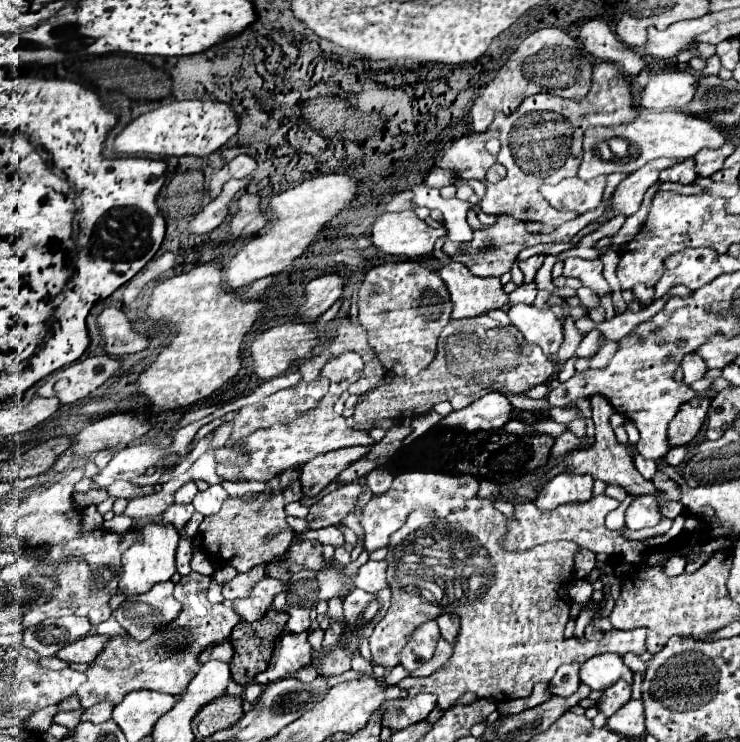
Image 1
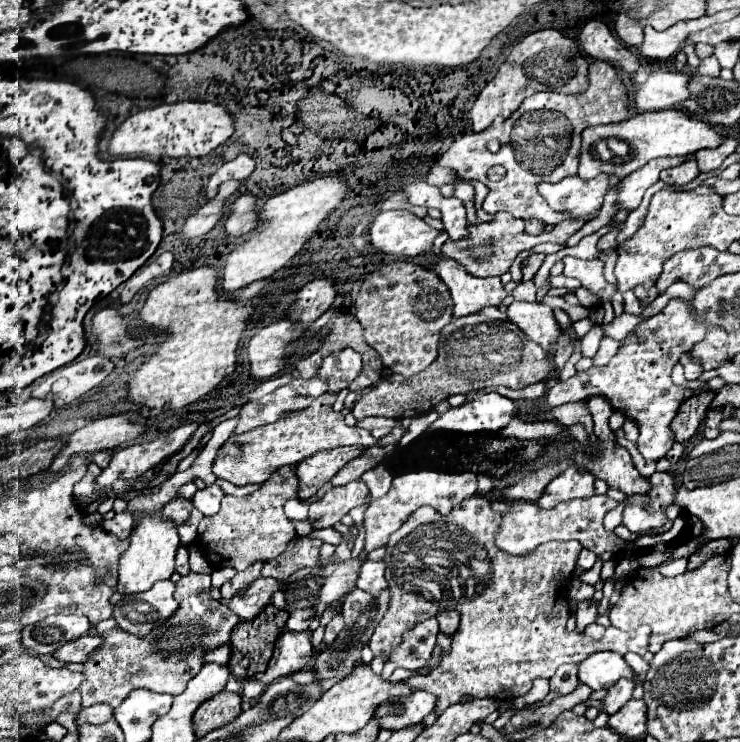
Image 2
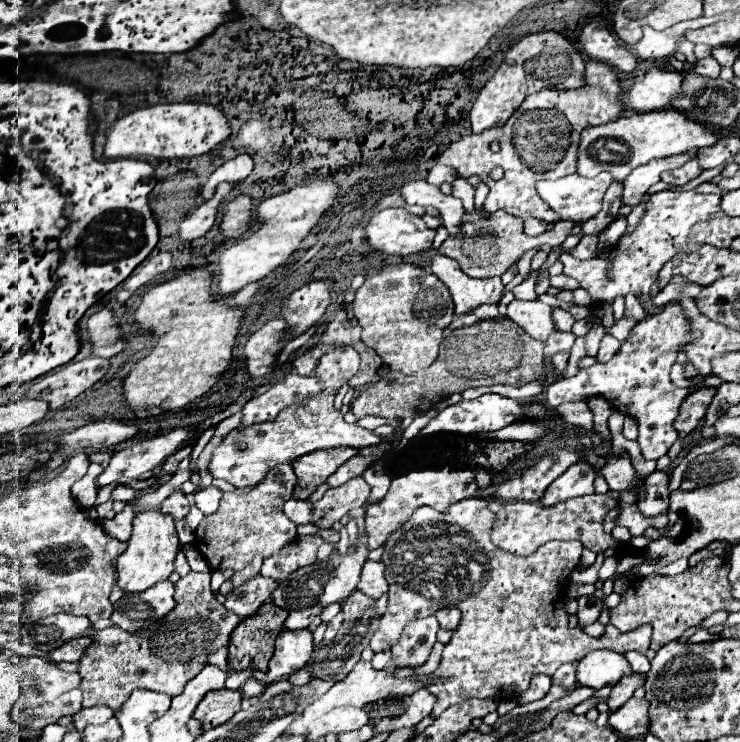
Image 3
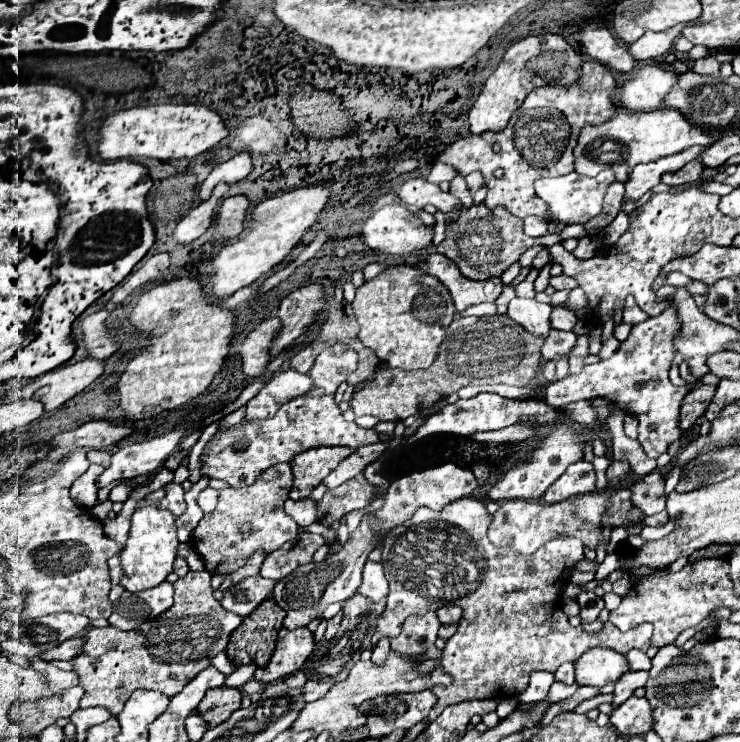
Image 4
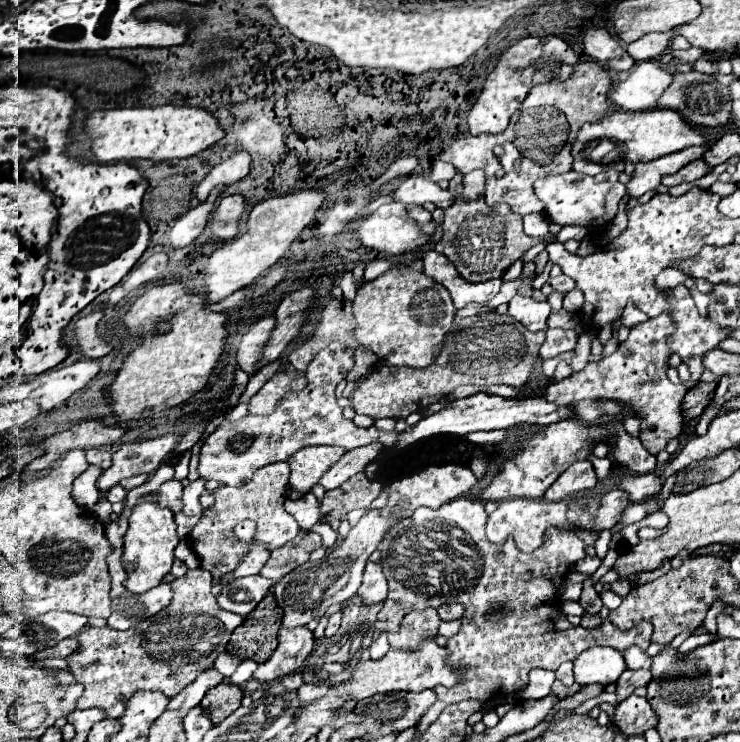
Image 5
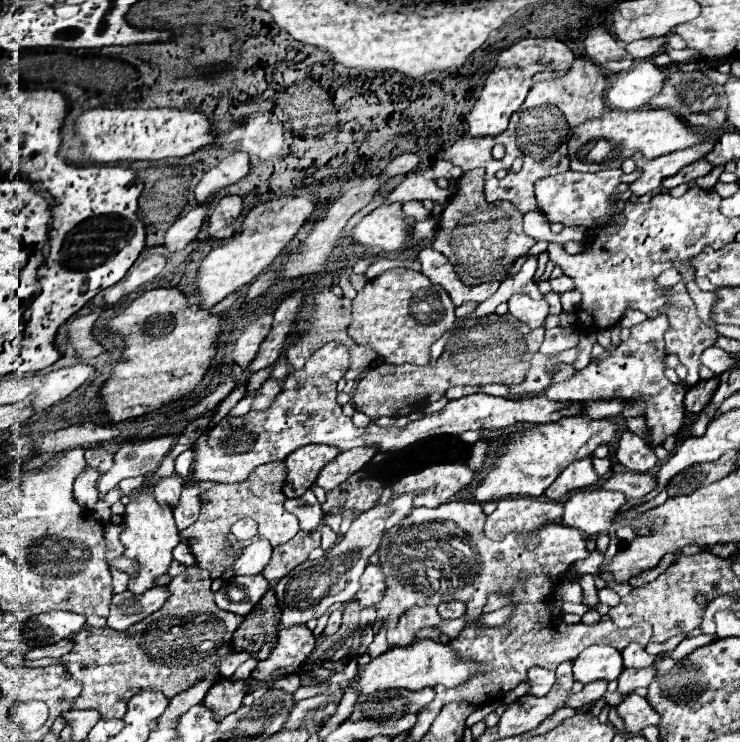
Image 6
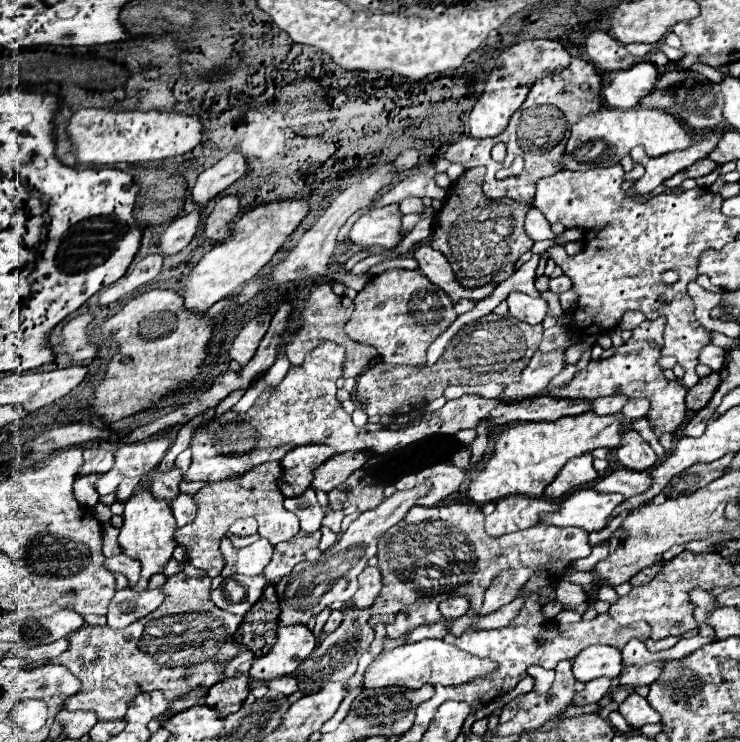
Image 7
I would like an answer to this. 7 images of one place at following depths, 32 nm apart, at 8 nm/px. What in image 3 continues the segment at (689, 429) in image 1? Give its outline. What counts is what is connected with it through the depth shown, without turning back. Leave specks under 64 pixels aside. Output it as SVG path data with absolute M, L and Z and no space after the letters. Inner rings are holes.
M700 386L688 396L688 400L684 400L684 404L680 406L680 414L676 416L678 438L686 438L694 432L698 422L704 418L704 412L706 412L708 404L712 402L714 392L716 392L714 388Z

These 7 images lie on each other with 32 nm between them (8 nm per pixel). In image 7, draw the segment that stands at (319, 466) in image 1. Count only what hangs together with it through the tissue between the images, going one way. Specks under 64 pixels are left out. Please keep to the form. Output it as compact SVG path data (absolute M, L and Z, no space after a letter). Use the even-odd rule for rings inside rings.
M302 446L288 452L282 460L284 476L280 480L280 486L290 486L290 498L300 496L310 488L314 470L324 464L324 460L330 460L336 454L334 448L328 446Z

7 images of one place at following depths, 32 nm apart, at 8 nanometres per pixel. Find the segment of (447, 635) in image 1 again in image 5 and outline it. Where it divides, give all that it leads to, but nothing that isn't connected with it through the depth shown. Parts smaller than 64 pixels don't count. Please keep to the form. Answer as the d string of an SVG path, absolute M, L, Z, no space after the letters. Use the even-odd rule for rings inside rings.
M442 604L440 608L438 608L438 616L440 616L440 620L458 620L458 618L462 618L462 614L464 614L464 608L460 608L460 604Z

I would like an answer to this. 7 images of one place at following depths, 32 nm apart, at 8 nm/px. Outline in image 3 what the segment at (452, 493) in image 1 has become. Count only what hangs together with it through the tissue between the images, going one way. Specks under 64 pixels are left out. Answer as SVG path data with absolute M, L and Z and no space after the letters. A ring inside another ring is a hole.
M442 468L442 470L418 470L418 472L408 472L404 476L398 476L392 480L392 486L388 494L370 504L366 508L366 534L368 534L368 550L374 550L382 546L388 536L400 528L420 506L432 506L438 512L448 512L448 508L464 498L472 498L476 492L476 476L472 470L452 470L452 468Z

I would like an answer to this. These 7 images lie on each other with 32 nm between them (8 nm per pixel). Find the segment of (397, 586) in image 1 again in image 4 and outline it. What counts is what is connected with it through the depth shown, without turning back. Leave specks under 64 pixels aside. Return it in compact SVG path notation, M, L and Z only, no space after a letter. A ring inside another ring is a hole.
M462 498L448 504L440 512L430 508L418 508L410 520L388 532L388 536L380 544L386 580L390 582L390 594L386 610L378 618L378 630L372 636L372 646L376 646L380 638L398 636L404 620L412 614L426 614L428 608L438 610L444 604L458 604L464 610L457 632L446 641L442 658L444 669L458 669L458 672L450 672L450 686L438 684L436 688L430 688L438 698L428 716L430 722L450 704L458 704L470 698L484 700L516 696L526 690L532 672L556 672L560 664L576 662L590 648L610 648L620 654L626 654L632 648L638 648L642 652L650 648L652 624L640 624L628 632L620 632L616 626L610 624L604 626L602 634L588 634L582 628L572 628L568 624L568 616L562 612L562 590L574 566L584 558L584 546L580 544L580 540L554 538L542 548L538 548L536 554L522 556L512 548L494 546L488 540L490 520L492 514L486 510L484 500Z

